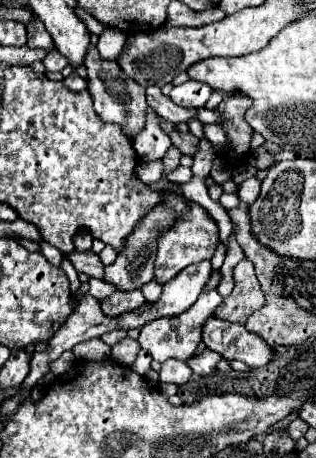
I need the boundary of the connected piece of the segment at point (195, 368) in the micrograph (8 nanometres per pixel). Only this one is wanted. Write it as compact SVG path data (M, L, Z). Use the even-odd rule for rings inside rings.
M204 350L202 354L190 358L190 360L188 360L188 366L192 368L192 372L194 372L196 376L206 378L206 376L210 376L210 374L216 370L216 364L218 364L220 360L222 360L220 354L214 354L212 350Z

